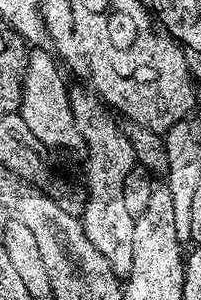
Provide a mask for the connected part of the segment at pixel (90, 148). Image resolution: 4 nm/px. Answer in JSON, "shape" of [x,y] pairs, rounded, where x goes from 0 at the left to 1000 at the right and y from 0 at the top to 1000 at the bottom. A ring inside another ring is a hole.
{"shape":[[[428,293],[348,300],[353,367],[383,437],[413,467],[433,523],[433,673],[403,727],[413,780],[522,850],[542,890],[597,930],[627,927],[662,890],[662,757],[672,727],[622,703],[622,583],[677,560],[672,507],[642,477],[617,420],[567,403],[557,367],[468,307]]]}

